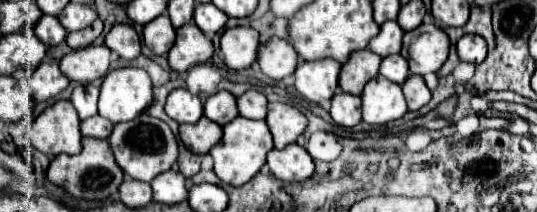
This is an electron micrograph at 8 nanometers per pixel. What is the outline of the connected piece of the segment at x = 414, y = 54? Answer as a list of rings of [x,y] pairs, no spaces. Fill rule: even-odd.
[[[433,28],[431,32],[419,34],[413,38],[409,46],[409,64],[411,74],[425,76],[429,72],[437,72],[449,56],[449,38],[441,28]]]

